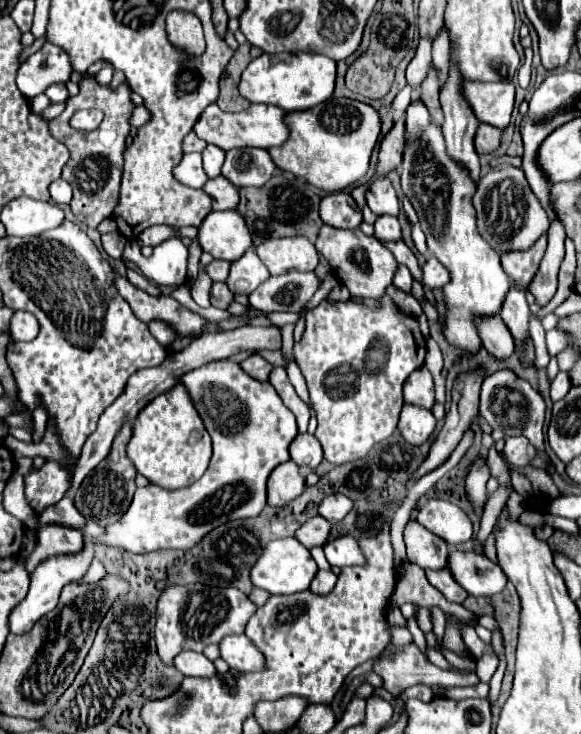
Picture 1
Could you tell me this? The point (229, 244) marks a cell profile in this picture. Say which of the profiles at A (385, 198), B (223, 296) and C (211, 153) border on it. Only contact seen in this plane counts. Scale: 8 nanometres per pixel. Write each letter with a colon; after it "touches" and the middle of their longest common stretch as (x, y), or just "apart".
A: apart
B: apart
C: apart

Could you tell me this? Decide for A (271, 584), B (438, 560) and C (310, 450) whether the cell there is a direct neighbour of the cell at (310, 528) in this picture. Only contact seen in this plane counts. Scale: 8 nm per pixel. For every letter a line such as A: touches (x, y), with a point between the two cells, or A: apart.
A: touches (301, 543)
B: apart
C: apart

